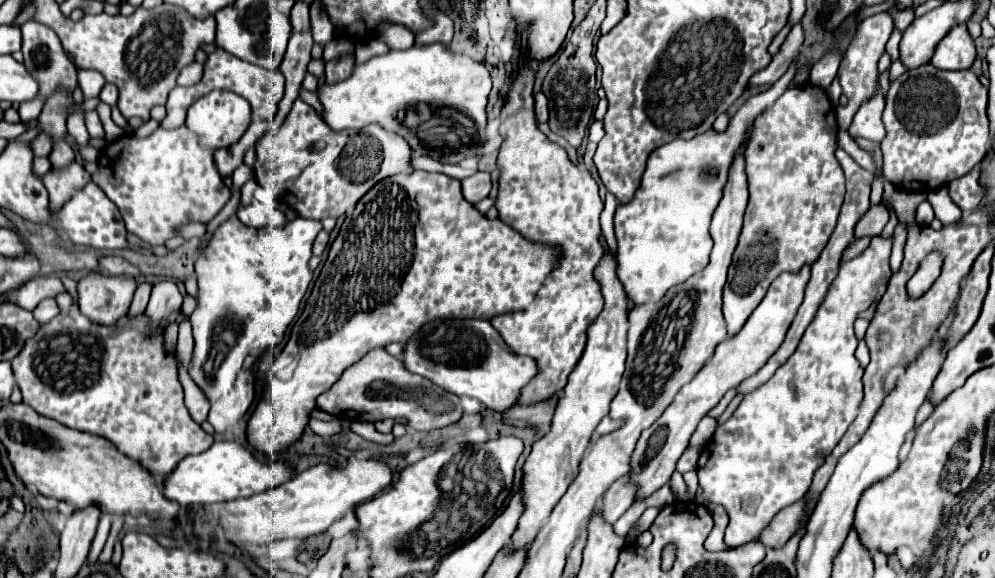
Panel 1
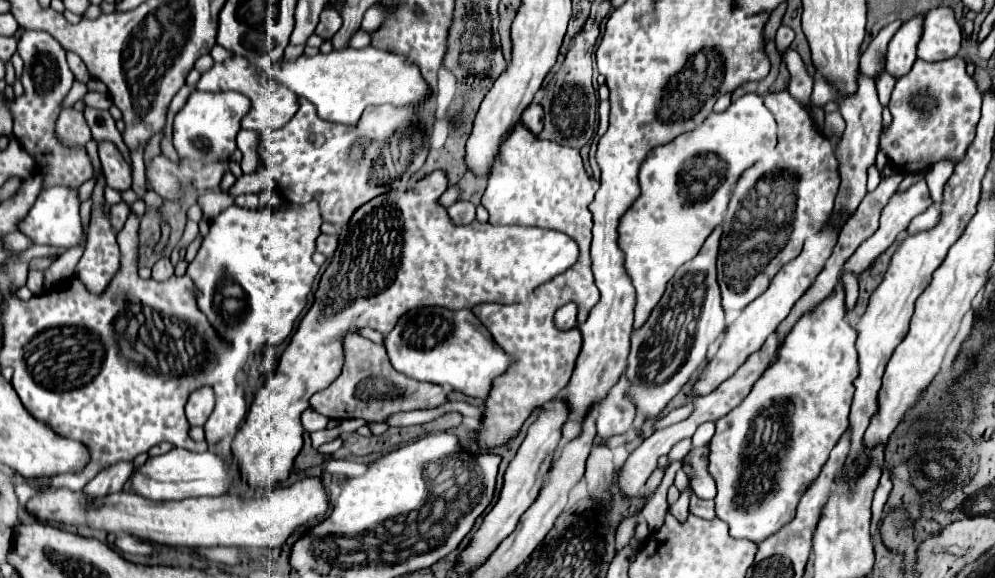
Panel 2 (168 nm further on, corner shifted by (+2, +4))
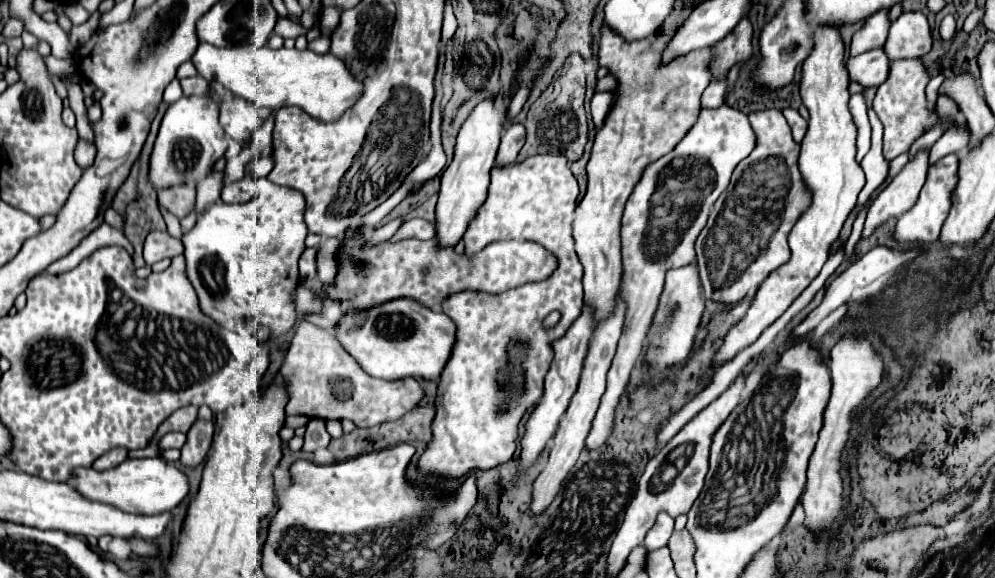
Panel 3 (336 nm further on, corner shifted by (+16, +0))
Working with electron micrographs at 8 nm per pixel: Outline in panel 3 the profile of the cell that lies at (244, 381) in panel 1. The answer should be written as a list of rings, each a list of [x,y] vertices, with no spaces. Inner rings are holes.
[[[196,421],[192,425],[180,457],[180,463],[184,467],[198,467],[206,459],[206,453],[212,445],[212,433],[214,433],[212,421]]]

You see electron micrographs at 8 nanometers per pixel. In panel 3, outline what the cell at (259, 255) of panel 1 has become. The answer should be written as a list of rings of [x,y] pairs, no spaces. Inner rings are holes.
[[[267,177],[256,181],[256,195],[248,203],[212,203],[194,225],[192,231],[182,235],[184,255],[188,265],[188,279],[192,281],[202,311],[226,329],[236,329],[246,317],[254,317],[260,325],[268,327],[274,337],[290,331],[296,321],[294,291],[298,287],[298,257],[304,251],[308,229],[304,225],[304,195],[296,189],[272,185]]]

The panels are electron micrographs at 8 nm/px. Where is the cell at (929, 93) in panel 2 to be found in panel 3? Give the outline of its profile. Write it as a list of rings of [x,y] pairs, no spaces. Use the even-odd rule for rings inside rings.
[[[898,59],[890,63],[888,79],[878,87],[874,97],[874,111],[884,125],[884,159],[892,161],[900,153],[908,151],[908,147],[936,123],[936,113],[928,111],[926,103],[926,85],[930,77],[924,65],[918,59]]]

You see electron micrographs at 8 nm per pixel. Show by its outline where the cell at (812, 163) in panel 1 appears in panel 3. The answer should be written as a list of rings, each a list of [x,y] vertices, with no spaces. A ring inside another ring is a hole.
[[[768,109],[750,113],[750,125],[756,135],[756,147],[736,167],[730,187],[720,195],[708,219],[702,245],[696,245],[704,295],[724,305],[734,305],[744,299],[752,289],[758,289],[774,269],[788,261],[788,233],[800,213],[810,205],[810,193],[798,171],[800,145],[792,139],[782,111]]]

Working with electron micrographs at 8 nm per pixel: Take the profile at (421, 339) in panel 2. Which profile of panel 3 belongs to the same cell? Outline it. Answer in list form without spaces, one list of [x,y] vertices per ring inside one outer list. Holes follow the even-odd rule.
[[[398,297],[372,309],[342,313],[334,335],[364,367],[364,373],[376,379],[422,377],[438,381],[456,341],[456,325],[442,311],[432,311],[410,297]]]

